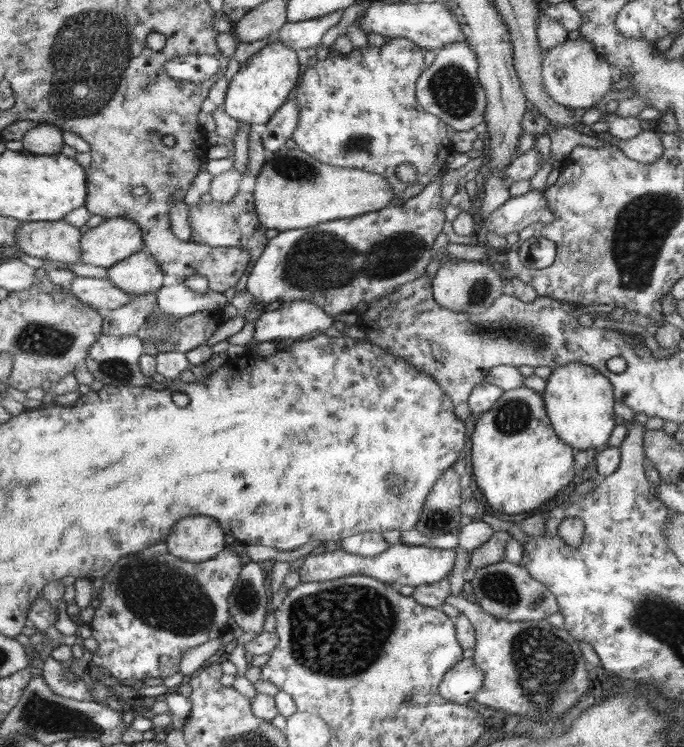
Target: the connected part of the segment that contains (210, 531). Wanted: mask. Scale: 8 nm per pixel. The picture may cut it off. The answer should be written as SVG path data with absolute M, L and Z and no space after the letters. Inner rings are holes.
M191 516L178 520L167 538L169 553L188 562L214 559L227 548L226 530L211 516Z

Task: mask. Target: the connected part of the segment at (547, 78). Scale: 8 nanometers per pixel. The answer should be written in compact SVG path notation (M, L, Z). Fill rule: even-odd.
M576 35L544 52L542 84L547 90L546 94L566 108L589 110L596 103L601 102L606 92L610 92L615 81L617 81L617 71L608 60L596 52L592 42L582 40Z

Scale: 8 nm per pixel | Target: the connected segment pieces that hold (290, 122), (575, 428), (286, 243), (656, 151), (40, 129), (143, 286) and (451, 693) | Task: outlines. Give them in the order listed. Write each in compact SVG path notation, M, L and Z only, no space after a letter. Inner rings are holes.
M288 100L261 129L261 140L269 154L277 152L295 134L299 126L300 106Z
M581 363L557 367L546 380L546 388L541 393L546 402L547 415L555 427L560 440L580 450L607 446L611 433L615 430L614 394L612 383L602 372Z
M442 175L432 179L420 194L405 201L404 206L388 206L374 212L356 216L352 220L334 220L332 224L318 224L316 228L302 228L279 232L267 243L263 255L250 267L247 276L246 292L257 301L248 312L244 312L247 322L256 322L265 307L275 301L306 301L316 304L331 317L344 312L364 309L374 300L382 300L394 293L402 284L407 284L426 274L426 266L432 260L430 248L434 238L440 236L444 224L444 208L440 198ZM356 260L364 260L364 266L356 269Z
M643 130L636 138L613 139L612 143L616 144L628 158L642 164L656 162L664 152L658 130Z
M38 124L26 131L22 137L24 150L37 155L55 155L60 153L65 142L62 130L54 124Z
M143 251L107 270L109 282L130 295L156 293L164 278L163 270L155 258Z
M472 658L463 659L444 675L439 692L453 704L472 705L482 683L484 672L474 666Z

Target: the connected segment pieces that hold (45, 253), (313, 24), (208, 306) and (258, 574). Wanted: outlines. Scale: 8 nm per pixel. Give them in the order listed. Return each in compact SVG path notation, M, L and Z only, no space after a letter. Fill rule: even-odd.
M63 220L26 222L17 231L17 247L30 257L78 264L83 258L82 236L82 230Z
M344 9L330 14L302 22L286 22L280 28L279 40L281 44L288 45L292 49L302 50L312 48L321 43L325 32L336 26L344 14Z
M184 284L165 287L157 294L158 310L173 318L184 318L202 311L218 311L226 306L228 298L223 293L208 290L205 294L194 292Z
M251 561L243 566L242 574L231 594L231 615L236 621L239 628L244 632L254 632L258 636L260 632L270 627L267 606L268 600L266 595L266 576L264 576L263 564Z

